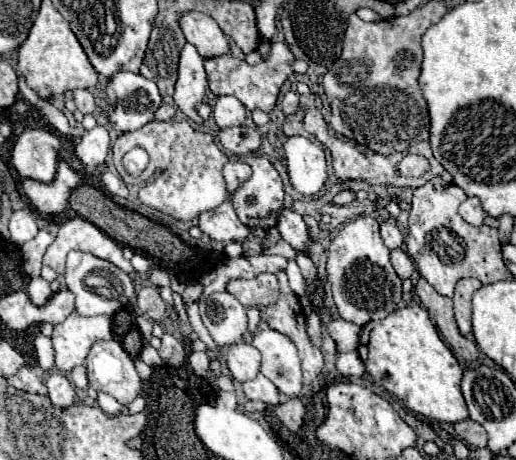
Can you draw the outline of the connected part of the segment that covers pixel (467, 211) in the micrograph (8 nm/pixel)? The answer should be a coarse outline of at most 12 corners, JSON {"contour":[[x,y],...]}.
{"contour":[[467,197],[459,213],[471,225],[481,225],[485,211],[477,197]]}

